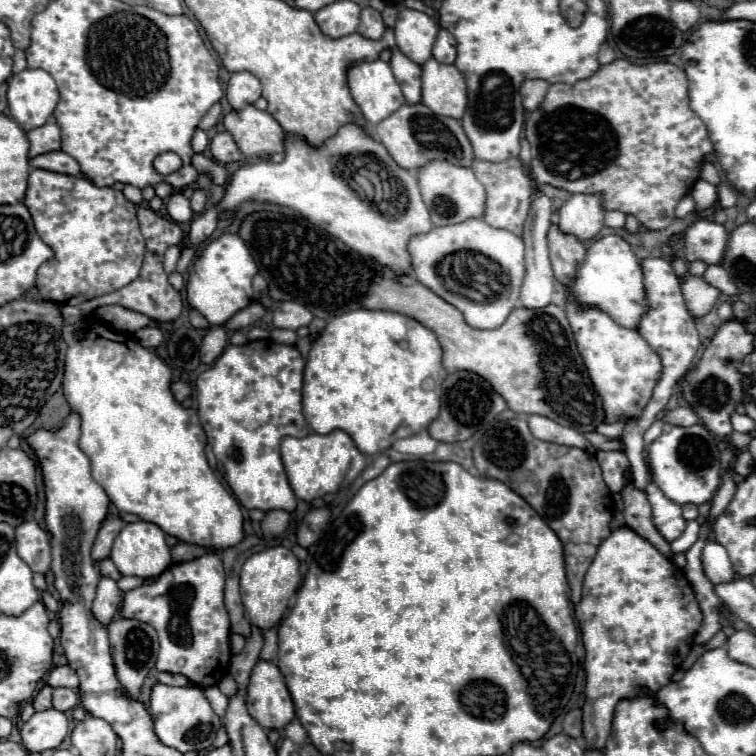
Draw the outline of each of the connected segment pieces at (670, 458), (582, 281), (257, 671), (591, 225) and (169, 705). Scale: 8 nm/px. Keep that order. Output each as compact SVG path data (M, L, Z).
M672 426L658 440L654 440L648 448L650 452L650 468L654 474L654 482L658 488L676 504L704 504L712 500L716 488L720 486L722 466L720 466L720 450L716 446L716 436L704 426Z
M604 236L592 242L586 252L586 260L576 272L576 280L570 286L580 304L600 306L620 326L638 328L642 316L648 312L648 298L644 288L644 274L638 258L630 250L630 244L620 236Z
M260 660L250 676L246 694L248 714L262 726L270 730L282 730L296 714L294 702L284 684L274 662Z
M574 194L562 208L560 208L560 220L558 228L562 234L576 236L580 242L592 240L600 230L602 230L602 220L604 220L604 210L600 206L600 194Z
M156 682L150 690L150 716L154 720L154 734L158 740L178 752L200 752L212 748L222 720L214 714L204 690L198 686L168 686Z

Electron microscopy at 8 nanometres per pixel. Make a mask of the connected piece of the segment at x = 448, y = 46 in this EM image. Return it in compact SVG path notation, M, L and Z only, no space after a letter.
M448 30L438 32L432 56L442 64L454 64L454 60L456 60L456 40L452 38L452 34Z

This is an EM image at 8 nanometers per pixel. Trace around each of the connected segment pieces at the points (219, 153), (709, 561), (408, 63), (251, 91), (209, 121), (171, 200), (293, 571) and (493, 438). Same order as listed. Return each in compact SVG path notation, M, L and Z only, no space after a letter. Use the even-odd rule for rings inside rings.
M218 132L212 138L212 142L210 142L210 150L212 150L212 156L218 162L224 162L224 164L228 164L228 162L242 162L244 160L244 156L240 154L232 134L228 134L228 132Z
M708 540L702 552L702 566L704 574L712 584L726 584L734 580L734 568L732 562L724 550L724 546Z
M390 48L392 58L390 58L390 66L392 72L396 76L396 80L400 82L402 90L404 90L404 98L408 104L412 102L420 102L420 78L422 78L422 68L420 64L412 62L404 52L400 52L400 48Z
M234 72L226 86L226 98L232 110L240 112L260 98L260 80L248 72Z
M216 102L216 104L206 112L206 116L200 120L200 128L202 128L202 130L210 130L212 126L218 124L220 118L222 118L222 104Z
M174 192L172 196L166 198L166 210L168 210L168 216L182 224L182 222L190 222L192 218L192 210L190 210L190 202L184 198L184 194L180 192Z
M274 546L274 548L262 550L258 554L252 554L244 562L242 572L240 572L240 594L242 594L242 604L246 608L246 614L248 614L252 626L266 632L284 618L284 614L290 606L290 600L300 586L298 568L300 568L298 558L284 546Z
M522 418L498 422L476 442L472 454L474 466L482 476L508 484L556 532L564 546L570 600L578 604L582 598L584 574L592 564L598 546L610 536L612 520L612 498L608 486L602 480L602 470L596 456L580 448L560 446L534 438L526 420Z

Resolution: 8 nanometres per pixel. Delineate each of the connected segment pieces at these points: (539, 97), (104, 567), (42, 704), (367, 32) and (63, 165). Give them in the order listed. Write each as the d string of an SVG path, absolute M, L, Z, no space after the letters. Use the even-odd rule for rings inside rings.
M524 80L520 86L520 96L522 96L522 106L532 112L540 102L544 100L544 94L548 92L548 84L544 80Z
M106 558L104 562L100 562L98 566L100 566L100 574L104 578L112 578L112 580L118 580L120 578L120 572L116 570L116 566L114 566L114 562L110 558Z
M44 684L38 694L34 696L34 708L40 712L40 710L48 710L52 706L52 692L54 688L50 688L48 684Z
M364 8L362 14L360 14L360 26L358 26L358 32L370 40L380 40L382 34L384 34L384 20L382 20L382 14L376 12L374 8Z
M62 150L48 152L48 154L32 158L30 166L50 170L50 172L58 172L58 174L68 174L68 176L80 176L80 164L72 156L64 154Z

